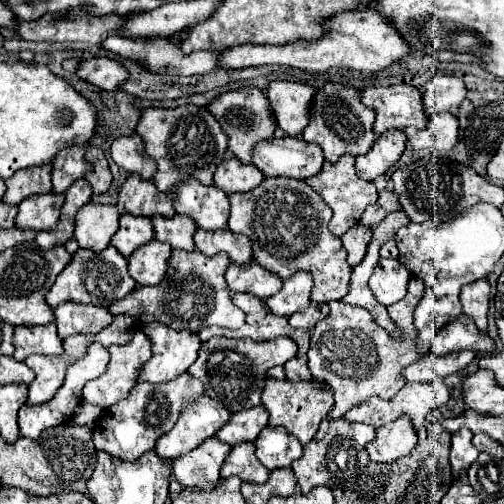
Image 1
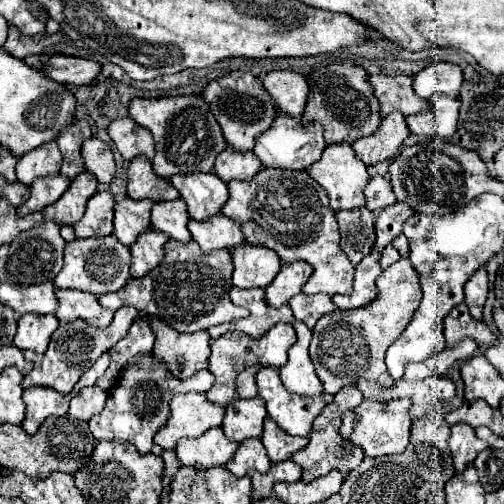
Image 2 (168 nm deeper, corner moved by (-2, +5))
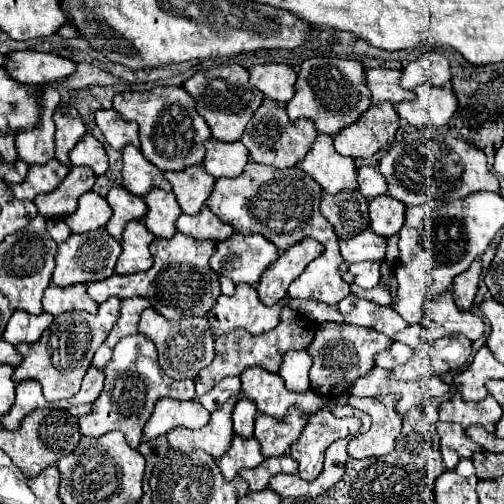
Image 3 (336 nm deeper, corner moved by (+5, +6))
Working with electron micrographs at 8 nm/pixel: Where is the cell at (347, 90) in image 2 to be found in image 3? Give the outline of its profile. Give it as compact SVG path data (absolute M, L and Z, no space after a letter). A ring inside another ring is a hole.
M311 57L299 67L295 97L287 103L287 115L293 121L301 117L313 119L319 133L335 137L341 129L357 123L361 113L365 113L369 107L371 97L365 85L365 69L359 61L337 57Z

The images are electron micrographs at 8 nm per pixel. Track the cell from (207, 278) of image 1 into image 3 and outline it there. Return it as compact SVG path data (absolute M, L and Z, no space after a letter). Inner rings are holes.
M177 233L171 239L155 239L151 243L151 253L155 257L155 263L151 269L133 273L133 275L117 275L113 273L105 281L89 283L87 293L95 303L103 303L109 297L129 299L129 297L145 297L151 301L151 307L157 309L163 317L177 321L185 317L205 317L217 297L221 295L219 287L219 273L211 269L209 259L215 251L213 241L197 241L193 237L187 237L183 233Z

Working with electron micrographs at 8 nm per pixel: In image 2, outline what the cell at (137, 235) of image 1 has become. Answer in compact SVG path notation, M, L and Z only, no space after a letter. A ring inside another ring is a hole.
M124 196L114 206L114 236L124 244L132 246L144 230L150 228L150 200L132 200Z

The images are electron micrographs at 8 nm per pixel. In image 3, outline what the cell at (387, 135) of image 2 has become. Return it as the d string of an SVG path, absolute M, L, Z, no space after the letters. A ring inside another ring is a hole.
M379 103L365 111L357 123L335 135L335 149L341 155L371 157L379 149L393 143L399 127L399 117L391 103Z

